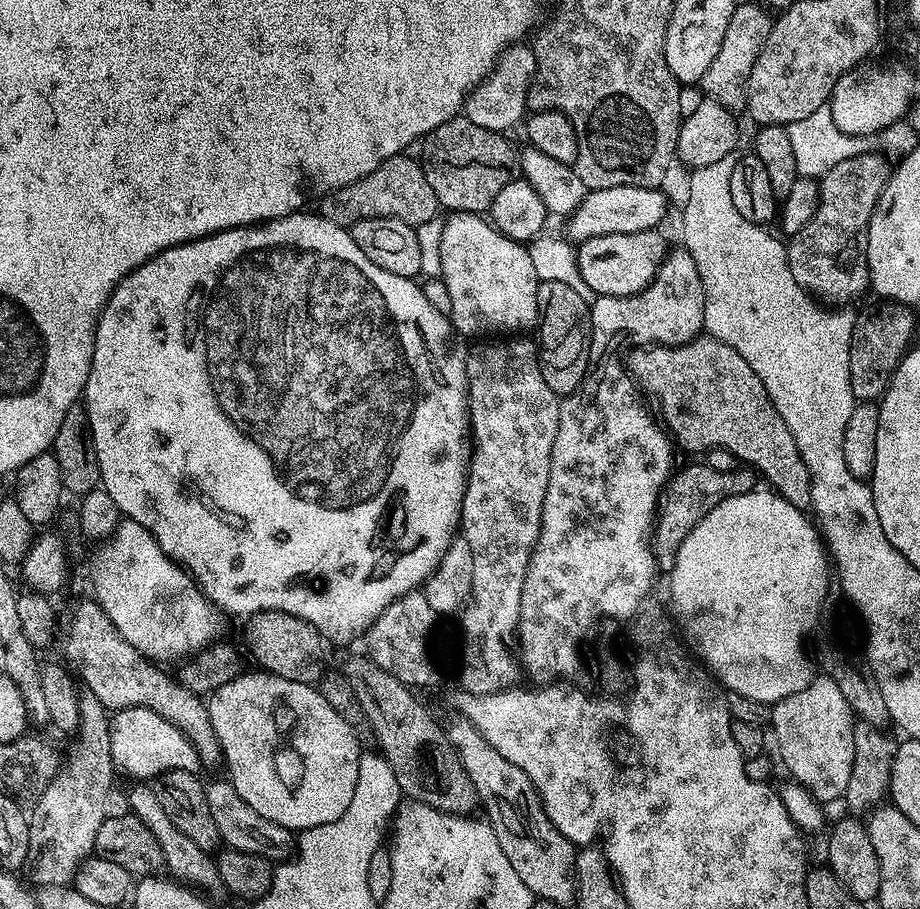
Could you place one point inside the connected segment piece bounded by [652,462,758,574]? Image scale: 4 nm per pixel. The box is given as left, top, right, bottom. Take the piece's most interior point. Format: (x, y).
(688, 496)

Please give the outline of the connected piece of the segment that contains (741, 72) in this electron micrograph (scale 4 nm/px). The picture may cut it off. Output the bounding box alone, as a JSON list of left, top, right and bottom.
[699,6,772,114]

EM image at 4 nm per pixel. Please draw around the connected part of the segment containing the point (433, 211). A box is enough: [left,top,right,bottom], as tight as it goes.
[322,154,438,226]

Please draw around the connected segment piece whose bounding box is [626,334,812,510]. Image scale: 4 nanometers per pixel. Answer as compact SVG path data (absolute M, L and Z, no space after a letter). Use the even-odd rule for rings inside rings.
M707 334L695 336L685 344L636 346L627 353L626 368L637 389L649 401L652 399L656 403L655 411L658 416L660 411L659 419L677 449L685 448L688 452L701 454L707 454L712 448L726 450L734 454L741 465L755 470L763 479L765 476L772 483L769 484L771 491L786 498L790 506L801 510L811 509L810 470L806 470L806 462L802 462L802 454L794 442L794 434L790 434L790 426L786 426L782 414L778 414L774 402L770 402L770 394L766 394L762 378L758 378L758 374L750 370L750 362L746 362L746 358L742 358L742 354L734 350L734 346L726 346L726 342Z

